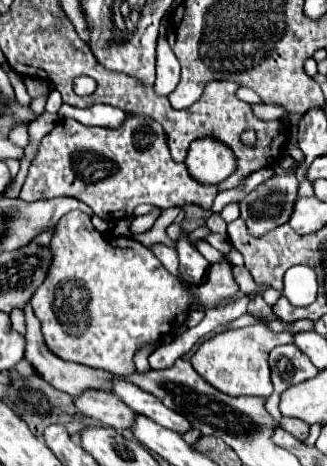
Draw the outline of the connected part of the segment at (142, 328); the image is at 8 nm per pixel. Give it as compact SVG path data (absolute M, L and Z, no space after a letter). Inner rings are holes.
M71 211L59 219L55 225L53 237L49 241L51 267L47 269L47 279L43 287L31 297L35 315L43 325L43 337L47 347L65 361L75 361L87 367L105 369L113 375L127 377L135 373L133 357L145 345L159 343L161 337L177 331L185 321L193 305L203 307L205 311L217 307L219 303L231 301L239 287L233 279L229 263L211 263L207 277L201 285L187 283L163 269L161 261L131 237L109 237L105 239L91 223L91 217L83 211Z

